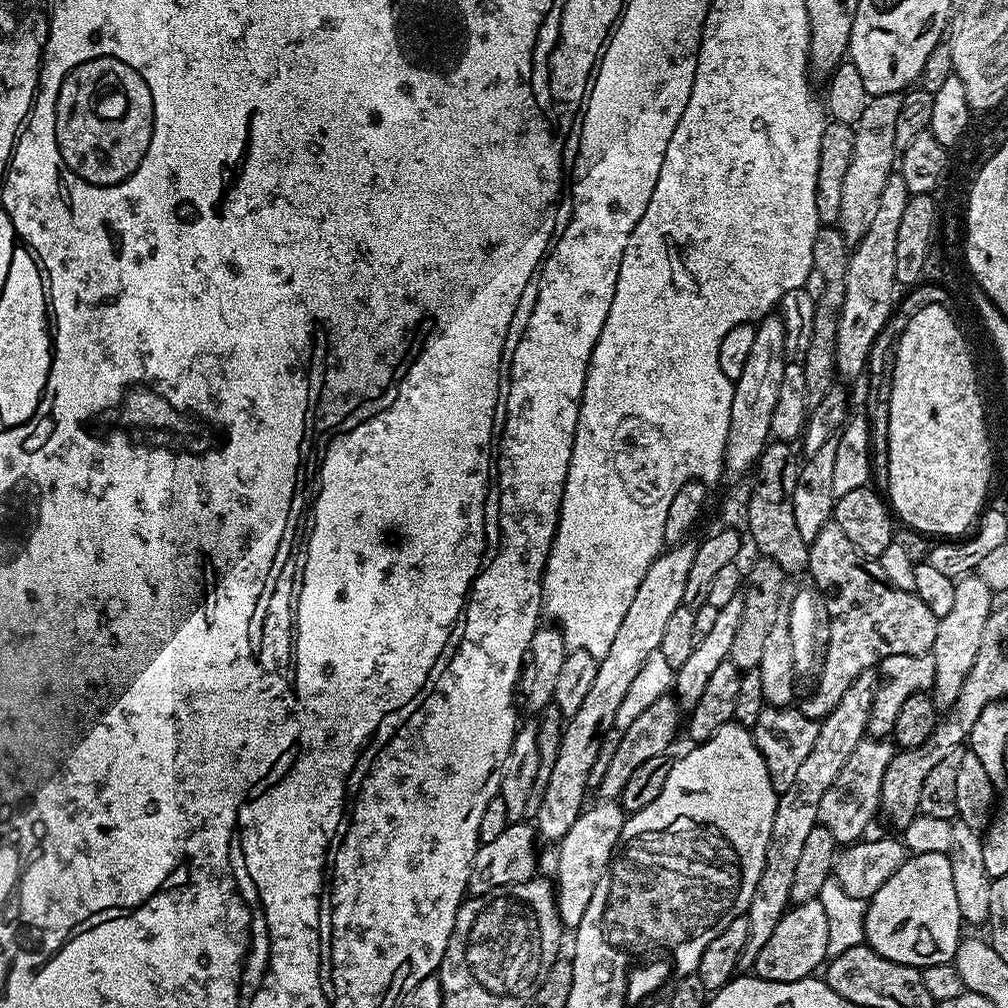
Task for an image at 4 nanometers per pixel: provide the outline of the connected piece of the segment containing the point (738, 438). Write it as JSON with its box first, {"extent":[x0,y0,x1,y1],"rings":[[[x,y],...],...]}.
{"extent":[724,314,789,473],"rings":[[[769,314],[756,324],[756,333],[742,378],[734,381],[734,398],[730,406],[730,430],[724,447],[724,466],[730,473],[744,472],[755,465],[768,443],[772,431],[770,418],[774,406],[778,406],[778,390],[782,386],[782,374],[789,361],[784,359],[786,350],[786,330],[779,315]]]}

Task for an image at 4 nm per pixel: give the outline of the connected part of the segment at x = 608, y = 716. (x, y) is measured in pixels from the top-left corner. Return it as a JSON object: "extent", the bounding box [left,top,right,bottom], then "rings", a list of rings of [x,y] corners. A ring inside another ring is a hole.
{"extent":[534,542,695,841],"rings":[[[681,542],[671,545],[656,557],[650,570],[646,570],[646,578],[642,578],[642,586],[638,586],[638,591],[634,593],[630,610],[626,610],[626,618],[622,618],[622,626],[618,626],[614,643],[596,665],[594,682],[582,706],[578,706],[578,714],[567,717],[562,742],[558,746],[558,758],[554,758],[554,770],[550,770],[550,782],[546,782],[542,806],[534,817],[541,841],[560,841],[584,811],[584,795],[590,792],[587,778],[598,758],[600,744],[613,731],[616,720],[618,724],[624,699],[634,678],[638,678],[638,670],[642,670],[645,662],[657,655],[670,614],[674,614],[674,610],[684,603],[686,578],[690,574],[690,566],[694,566],[695,553],[695,543]]]}

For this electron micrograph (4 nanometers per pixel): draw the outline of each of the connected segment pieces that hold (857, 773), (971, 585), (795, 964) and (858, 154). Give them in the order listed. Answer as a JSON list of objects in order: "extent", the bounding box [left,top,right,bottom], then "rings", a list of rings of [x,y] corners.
[{"extent":[818,738,894,845],"rings":[[[865,738],[854,746],[854,754],[846,758],[846,766],[834,778],[830,790],[822,794],[822,802],[818,802],[819,827],[830,830],[834,834],[837,845],[855,844],[865,835],[864,832],[872,824],[872,819],[880,812],[880,791],[882,777],[886,774],[886,766],[890,766],[894,755],[894,744],[888,738]]]},{"extent":[930,574,994,710],"rings":[[[979,574],[961,576],[954,586],[954,607],[938,619],[938,634],[934,634],[934,646],[930,653],[934,658],[934,682],[930,695],[941,709],[947,710],[955,704],[962,690],[962,682],[966,682],[966,674],[970,674],[974,658],[978,658],[984,627],[994,611],[992,599],[992,588],[982,582]]]},{"extent":[751,899,829,982],"rings":[[[815,899],[801,904],[792,904],[778,922],[778,926],[774,926],[774,934],[770,934],[766,946],[762,946],[751,971],[758,978],[770,982],[804,980],[817,971],[816,967],[819,969],[829,959],[828,941],[829,923],[826,920],[825,907],[822,906],[822,902]]]},{"extent":[838,93,902,246],"rings":[[[901,93],[871,97],[862,118],[858,118],[854,125],[854,158],[850,158],[850,167],[846,169],[846,178],[842,182],[842,206],[838,221],[838,229],[849,245],[855,246],[862,234],[866,234],[878,204],[878,194],[882,194],[882,186],[886,186],[894,174],[894,165],[898,160],[898,149],[894,142],[898,110],[902,110]]]}]

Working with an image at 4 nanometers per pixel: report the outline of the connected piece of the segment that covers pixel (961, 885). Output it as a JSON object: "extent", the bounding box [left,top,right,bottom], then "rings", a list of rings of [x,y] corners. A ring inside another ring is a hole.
{"extent":[902,815,992,925],"rings":[[[919,815],[914,818],[914,822],[910,822],[910,826],[902,830],[902,839],[905,848],[912,854],[950,853],[954,890],[961,919],[967,925],[983,925],[988,918],[992,878],[986,874],[986,866],[982,862],[981,833],[970,830],[970,826],[966,826],[966,822],[959,819],[953,823],[951,820]]]}

